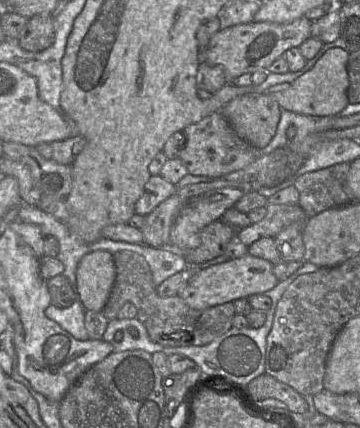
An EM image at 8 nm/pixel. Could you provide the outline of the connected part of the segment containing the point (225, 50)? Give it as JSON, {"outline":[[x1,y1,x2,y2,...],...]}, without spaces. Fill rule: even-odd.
{"outline":[[304,16,289,23,250,22,219,29,214,33,207,48,202,52,202,60,221,66,227,82,244,73,254,73,267,69,276,59,293,47,299,47,311,37,312,21]]}

